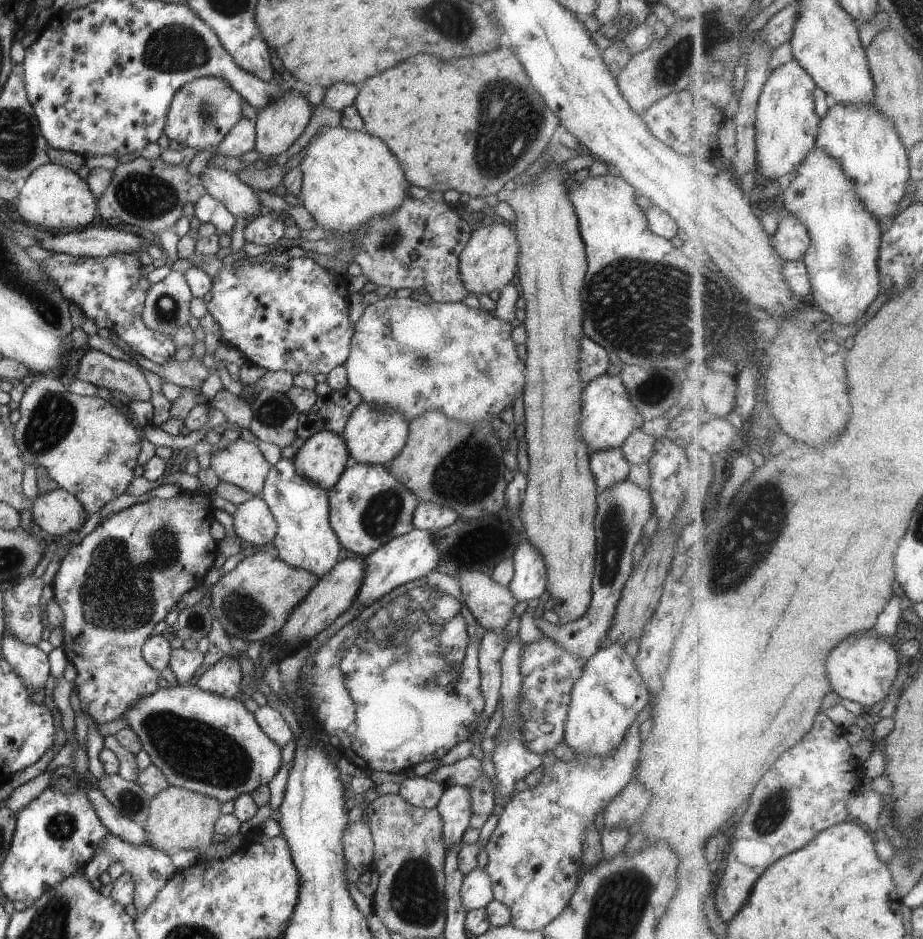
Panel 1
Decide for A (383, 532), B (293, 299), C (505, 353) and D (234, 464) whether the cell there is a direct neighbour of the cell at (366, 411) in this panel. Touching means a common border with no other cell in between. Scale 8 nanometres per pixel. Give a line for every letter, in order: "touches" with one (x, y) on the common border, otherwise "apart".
A: touches (367, 464)
B: apart
C: touches (386, 408)
D: apart

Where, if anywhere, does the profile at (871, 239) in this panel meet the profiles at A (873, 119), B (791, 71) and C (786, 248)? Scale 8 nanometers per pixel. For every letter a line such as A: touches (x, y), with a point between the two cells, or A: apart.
A: touches (854, 183)
B: touches (805, 158)
C: touches (805, 226)

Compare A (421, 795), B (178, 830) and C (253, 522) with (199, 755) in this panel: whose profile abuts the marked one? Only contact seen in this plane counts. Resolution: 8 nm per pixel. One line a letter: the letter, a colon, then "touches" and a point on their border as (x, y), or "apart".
A: apart
B: touches (195, 792)
C: apart

